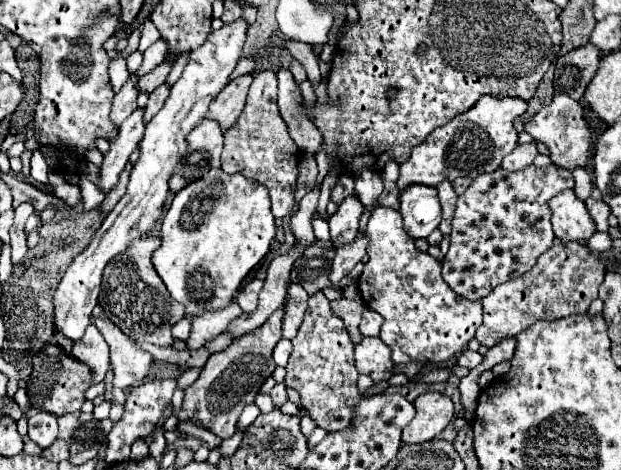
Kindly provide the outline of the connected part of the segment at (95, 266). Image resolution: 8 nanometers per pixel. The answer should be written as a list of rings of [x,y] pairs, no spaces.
[[[238,20],[234,24],[228,24],[208,36],[208,40],[192,50],[188,64],[178,78],[178,82],[170,88],[170,96],[166,98],[160,112],[148,122],[146,134],[140,142],[140,160],[136,162],[130,184],[126,194],[120,198],[120,202],[114,206],[114,210],[104,218],[102,226],[98,228],[94,240],[88,244],[88,248],[76,256],[76,260],[66,270],[64,278],[60,280],[56,294],[54,294],[54,332],[60,332],[64,338],[76,342],[84,336],[86,326],[92,320],[92,310],[98,302],[100,294],[100,278],[104,272],[104,266],[120,252],[126,250],[126,246],[136,240],[144,238],[152,232],[158,216],[162,214],[162,204],[168,198],[168,178],[174,172],[174,168],[180,164],[180,156],[186,150],[186,136],[188,132],[204,120],[210,102],[220,94],[220,90],[228,84],[228,76],[234,72],[240,52],[246,40],[246,22]]]

